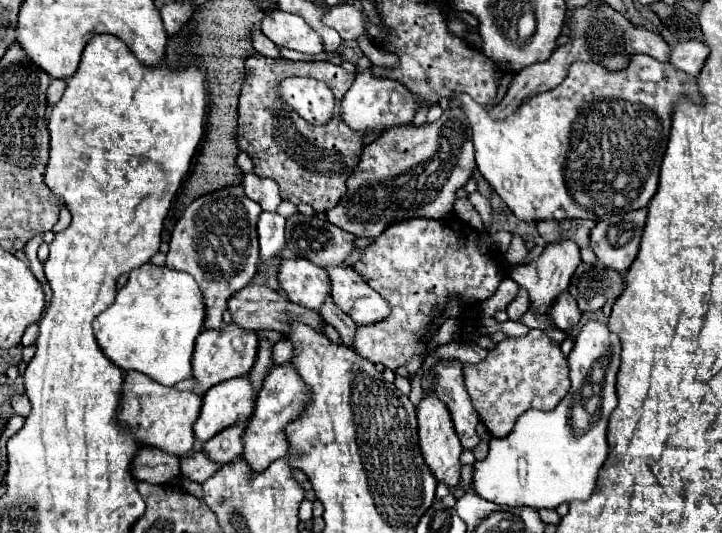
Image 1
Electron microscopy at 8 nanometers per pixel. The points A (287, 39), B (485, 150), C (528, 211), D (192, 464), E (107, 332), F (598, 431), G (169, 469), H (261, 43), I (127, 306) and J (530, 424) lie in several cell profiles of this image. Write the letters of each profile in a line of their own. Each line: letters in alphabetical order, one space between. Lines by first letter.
A
B C
D
E I
F J
G
H

